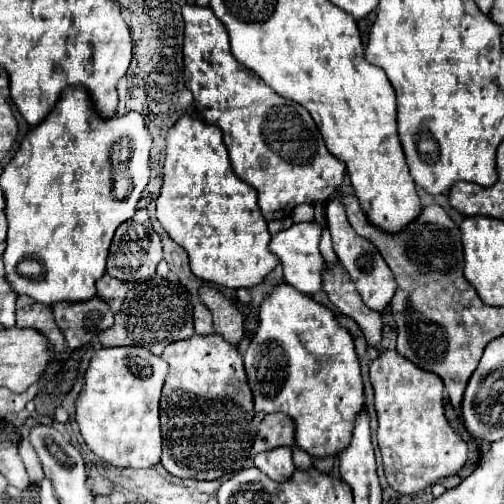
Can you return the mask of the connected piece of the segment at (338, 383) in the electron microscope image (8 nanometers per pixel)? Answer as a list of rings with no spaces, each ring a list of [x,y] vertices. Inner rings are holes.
[[[289,284],[277,286],[259,308],[259,326],[245,352],[245,372],[253,392],[253,406],[259,412],[283,412],[295,422],[295,448],[315,458],[337,456],[353,436],[355,418],[365,406],[361,366],[355,354],[351,334],[339,326],[329,308],[297,292]]]

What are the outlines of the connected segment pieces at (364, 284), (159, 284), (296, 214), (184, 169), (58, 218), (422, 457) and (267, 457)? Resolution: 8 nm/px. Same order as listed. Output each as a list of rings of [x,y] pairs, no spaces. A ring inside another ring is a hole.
[[[337,196],[327,202],[325,212],[327,212],[327,226],[329,226],[331,236],[333,236],[333,250],[335,250],[335,254],[341,258],[341,264],[345,266],[345,270],[349,272],[353,282],[357,284],[357,290],[359,290],[363,302],[371,310],[383,312],[385,306],[391,302],[395,290],[397,290],[397,282],[395,282],[389,266],[381,258],[379,250],[373,244],[369,244],[369,240],[357,236],[355,230],[349,226],[347,216],[345,216],[345,208],[343,208],[343,204],[341,204],[341,200]]]
[[[155,274],[133,288],[143,290],[129,290],[121,310],[115,314],[115,324],[99,334],[103,346],[141,346],[161,356],[167,344],[193,336],[193,304],[185,286]]]
[[[301,204],[293,210],[291,214],[293,222],[311,222],[313,220],[313,206],[311,204]]]
[[[181,116],[167,132],[167,158],[163,188],[157,198],[157,218],[173,242],[189,254],[191,272],[205,282],[215,282],[227,288],[253,288],[261,284],[279,262],[277,256],[269,252],[271,234],[267,232],[267,222],[261,216],[261,210],[257,210],[257,190],[231,170],[221,130],[199,118]]]
[[[83,86],[65,88],[61,92],[55,108],[39,122],[39,126],[25,134],[17,154],[5,164],[1,174],[9,222],[3,262],[5,276],[13,282],[17,294],[31,296],[45,306],[53,306],[61,300],[83,302],[95,296],[95,282],[105,274],[105,258],[111,238],[119,224],[133,218],[137,202],[149,184],[151,144],[153,138],[141,114],[125,112],[113,114],[113,118],[103,118]],[[23,260],[33,260],[33,276],[17,272],[17,266]]]
[[[383,350],[371,364],[371,384],[375,388],[375,410],[379,418],[377,440],[383,456],[385,478],[393,490],[405,496],[415,496],[439,478],[455,476],[467,460],[467,442],[449,426],[443,410],[443,382],[437,374],[417,368],[413,362],[397,354],[397,350]]]
[[[283,446],[283,448],[273,448],[269,452],[261,452],[255,454],[253,458],[255,468],[259,468],[261,472],[265,472],[271,480],[275,482],[285,482],[293,476],[295,472],[295,464],[293,464],[293,452],[291,448]]]

